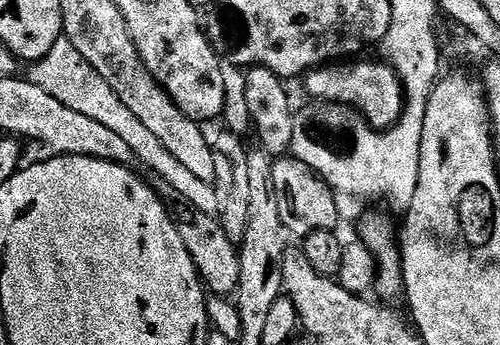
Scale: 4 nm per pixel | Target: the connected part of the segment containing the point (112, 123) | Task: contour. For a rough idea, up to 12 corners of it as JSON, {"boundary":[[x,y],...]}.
{"boundary":[[69,42],[25,75],[69,109],[101,121],[156,176],[186,162],[122,104]]}

